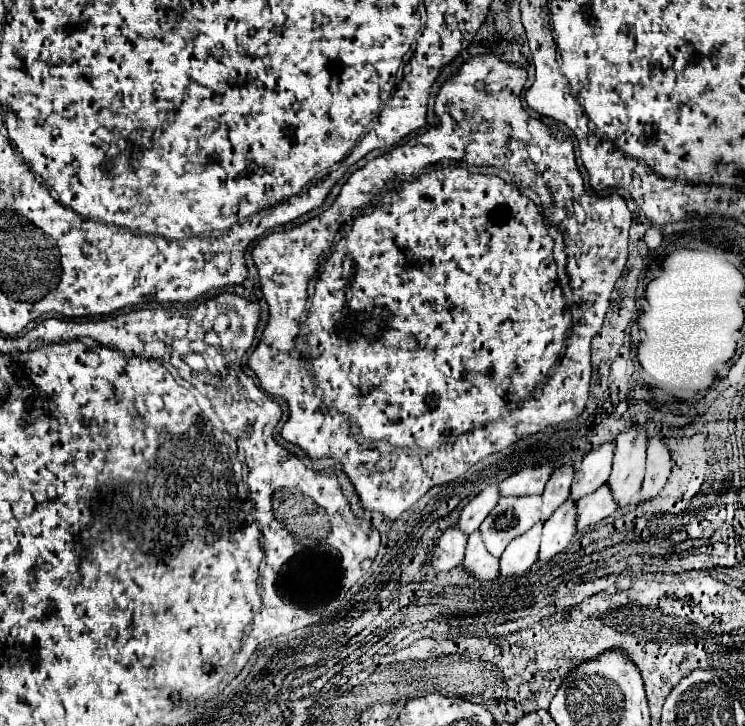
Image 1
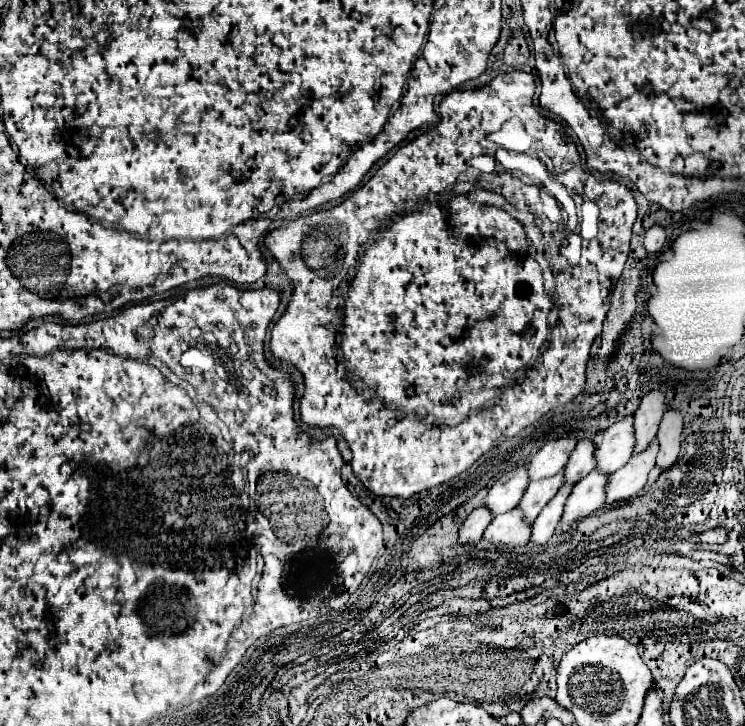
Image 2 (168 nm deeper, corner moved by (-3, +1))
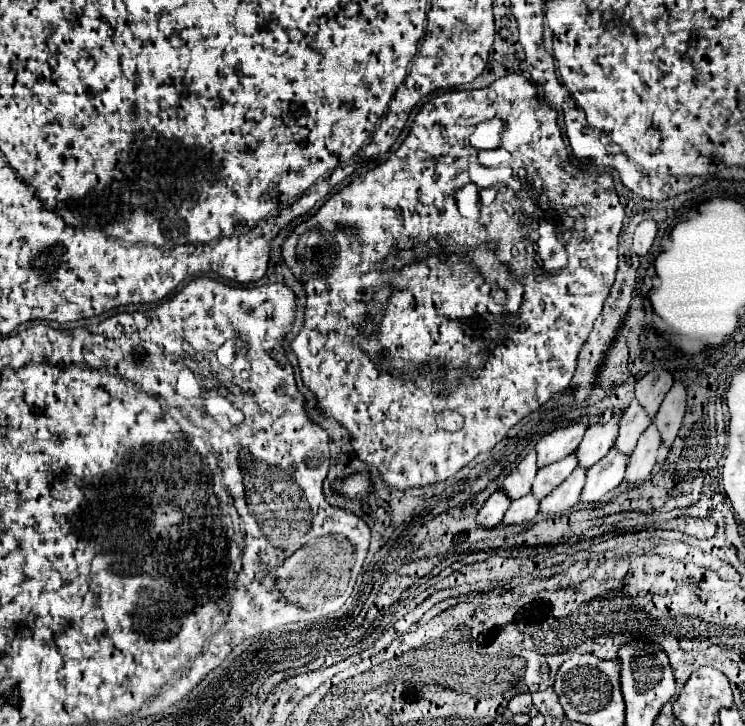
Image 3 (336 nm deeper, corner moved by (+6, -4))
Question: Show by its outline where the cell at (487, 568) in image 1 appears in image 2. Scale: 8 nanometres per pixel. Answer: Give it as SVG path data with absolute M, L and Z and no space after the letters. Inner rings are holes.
M512 509L504 515L498 515L492 519L492 523L486 527L482 539L488 543L496 543L496 547L504 551L518 551L526 549L528 551L528 535L530 535L530 525L522 521L520 511Z

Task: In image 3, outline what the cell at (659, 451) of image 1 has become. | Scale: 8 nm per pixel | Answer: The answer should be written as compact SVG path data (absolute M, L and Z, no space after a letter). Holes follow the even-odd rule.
M675 382L655 416L655 426L663 436L663 444L671 446L673 440L677 438L677 432L681 428L681 420L685 414L685 406L687 406L687 390L681 382Z

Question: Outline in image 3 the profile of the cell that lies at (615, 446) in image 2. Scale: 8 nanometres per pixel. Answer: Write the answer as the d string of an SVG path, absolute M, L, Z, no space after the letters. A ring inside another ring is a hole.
M637 398L631 400L629 408L623 414L621 428L619 428L619 438L615 442L615 448L619 448L623 454L631 454L637 444L637 436L653 424L653 418L647 414L647 410L637 402Z

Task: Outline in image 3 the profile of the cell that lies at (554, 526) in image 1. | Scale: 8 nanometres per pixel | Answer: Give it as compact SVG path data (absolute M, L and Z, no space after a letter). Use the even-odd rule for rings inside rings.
M611 448L603 460L589 468L587 482L581 492L581 502L599 502L607 492L615 490L625 476L627 462L629 456L621 454L617 448Z

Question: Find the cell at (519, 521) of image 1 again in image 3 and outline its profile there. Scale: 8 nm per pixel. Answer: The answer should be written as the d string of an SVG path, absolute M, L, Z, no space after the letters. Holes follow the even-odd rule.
M571 452L569 456L565 456L563 460L557 460L553 464L547 464L543 468L539 468L537 478L533 482L533 492L535 496L539 496L539 500L543 500L547 494L551 494L553 488L557 488L573 470L577 468L577 456L575 452Z

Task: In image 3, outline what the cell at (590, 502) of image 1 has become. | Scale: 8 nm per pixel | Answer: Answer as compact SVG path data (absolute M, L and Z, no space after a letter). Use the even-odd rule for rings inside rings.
M651 424L637 442L637 448L633 450L629 458L629 466L625 472L627 482L643 482L649 478L655 462L657 462L657 450L661 446L661 434L655 424Z

